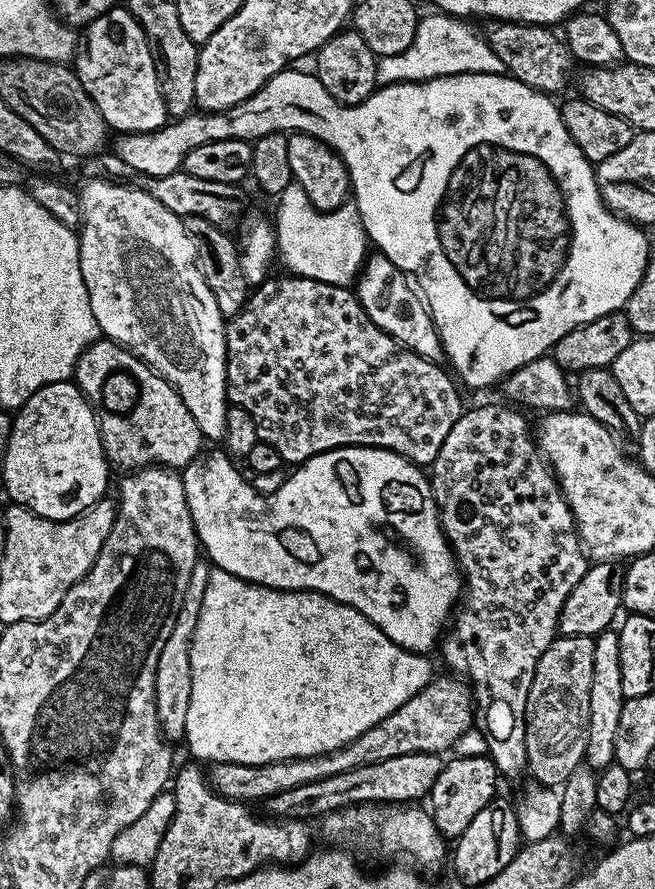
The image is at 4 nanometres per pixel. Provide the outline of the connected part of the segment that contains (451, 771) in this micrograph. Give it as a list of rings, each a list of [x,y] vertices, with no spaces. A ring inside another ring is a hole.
[[[487,755],[460,756],[457,760],[448,760],[442,774],[438,774],[438,782],[426,797],[427,807],[432,814],[434,826],[445,838],[455,838],[470,826],[471,820],[478,815],[478,810],[486,806],[491,800],[497,799],[496,780],[498,773],[496,763]],[[429,804],[429,805],[428,805]]]

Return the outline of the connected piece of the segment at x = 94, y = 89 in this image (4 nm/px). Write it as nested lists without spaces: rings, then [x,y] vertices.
[[[117,6],[102,13],[83,32],[74,57],[74,71],[109,129],[120,134],[153,132],[169,123],[148,39],[127,7]]]

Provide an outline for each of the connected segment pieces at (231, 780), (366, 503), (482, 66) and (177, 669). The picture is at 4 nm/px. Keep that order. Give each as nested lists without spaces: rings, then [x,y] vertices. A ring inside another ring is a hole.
[[[437,675],[429,680],[422,691],[410,698],[410,702],[406,702],[398,710],[394,710],[394,714],[382,718],[382,722],[370,726],[366,734],[358,734],[358,738],[338,750],[321,756],[265,764],[212,764],[206,772],[208,783],[218,795],[225,796],[227,800],[239,800],[242,804],[252,806],[255,805],[255,800],[266,801],[274,794],[282,794],[282,790],[294,790],[294,786],[306,786],[306,782],[334,778],[336,774],[354,770],[358,766],[374,766],[374,762],[386,762],[386,758],[398,758],[398,754],[444,754],[447,748],[454,747],[467,734],[472,720],[474,724],[474,701],[469,685],[455,675],[447,675]]]
[[[353,446],[350,448],[335,448],[329,452],[323,452],[317,456],[311,456],[295,469],[296,472],[287,477],[286,480],[268,495],[260,495],[252,488],[251,483],[231,464],[229,453],[224,450],[195,456],[184,469],[182,479],[186,490],[186,506],[190,506],[190,518],[196,527],[196,538],[203,555],[215,567],[221,568],[226,574],[234,574],[251,584],[261,584],[267,588],[277,588],[283,592],[321,592],[323,596],[334,598],[354,610],[358,610],[374,626],[386,634],[398,646],[402,646],[411,652],[421,654],[431,653],[431,648],[441,643],[446,629],[450,624],[450,617],[457,607],[462,596],[462,573],[444,531],[440,528],[440,514],[436,510],[436,500],[432,497],[432,485],[429,477],[424,476],[419,467],[399,456],[397,452],[391,452],[385,448],[361,448]]]
[[[447,14],[425,15],[416,27],[414,42],[402,50],[402,54],[390,54],[377,59],[377,85],[403,84],[433,80],[439,76],[460,76],[464,72],[470,74],[501,75],[504,63],[494,50],[490,50],[487,39],[480,36],[472,28],[467,28],[463,19]]]
[[[197,559],[194,571],[190,573],[190,582],[186,582],[186,595],[182,598],[178,618],[174,618],[174,630],[170,630],[166,646],[162,646],[158,670],[154,674],[154,702],[158,710],[158,722],[164,739],[169,742],[183,741],[186,730],[186,714],[190,710],[190,646],[198,626],[198,614],[202,614],[202,594],[206,594],[211,573],[209,561]]]

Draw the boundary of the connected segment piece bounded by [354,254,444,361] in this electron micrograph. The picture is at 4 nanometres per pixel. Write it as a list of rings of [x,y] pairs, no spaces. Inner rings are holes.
[[[372,255],[365,259],[363,269],[354,284],[354,291],[366,314],[382,331],[391,334],[405,348],[411,348],[427,360],[439,361],[444,356],[444,346],[421,293],[413,285],[413,289],[408,285],[409,277],[398,266],[394,266],[390,258]]]

